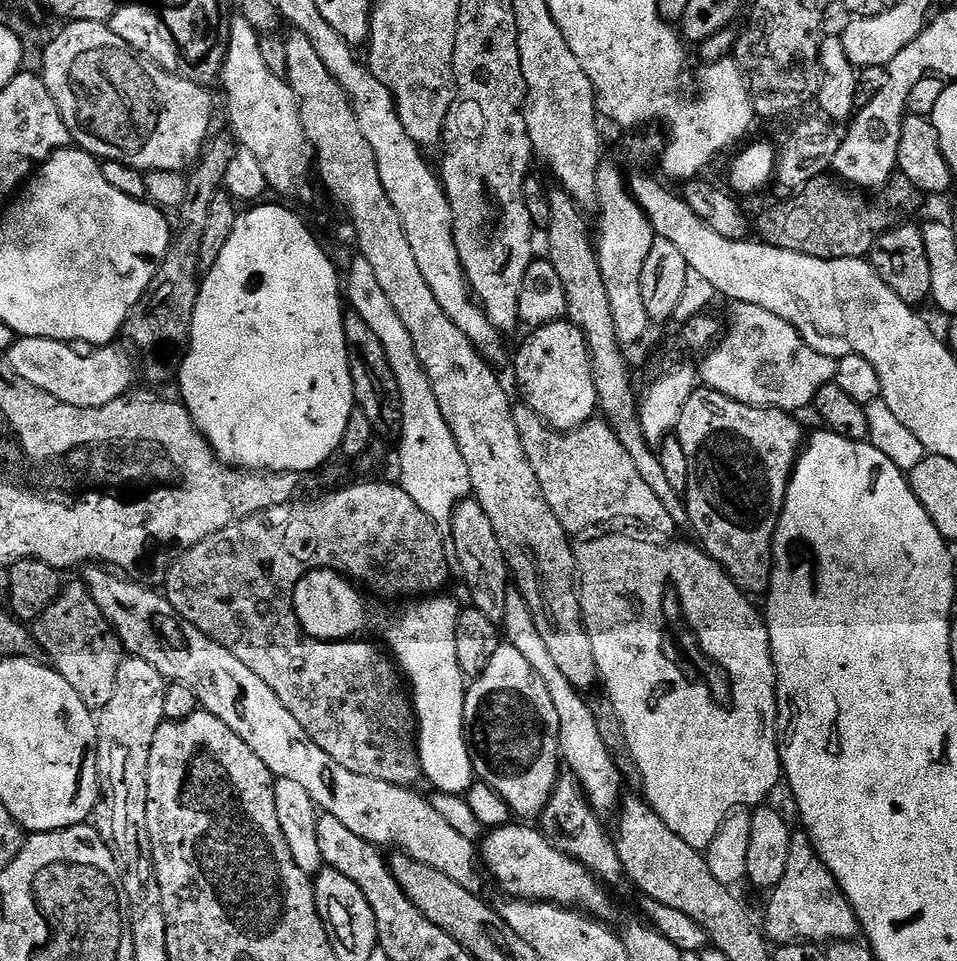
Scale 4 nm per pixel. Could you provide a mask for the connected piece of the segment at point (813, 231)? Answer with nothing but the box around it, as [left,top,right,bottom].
[754,174,922,260]

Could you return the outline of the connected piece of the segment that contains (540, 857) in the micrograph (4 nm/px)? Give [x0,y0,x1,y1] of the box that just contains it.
[482,822,616,922]

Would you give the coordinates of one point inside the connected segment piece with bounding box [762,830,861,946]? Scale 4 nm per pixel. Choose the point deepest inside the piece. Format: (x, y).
(808, 905)

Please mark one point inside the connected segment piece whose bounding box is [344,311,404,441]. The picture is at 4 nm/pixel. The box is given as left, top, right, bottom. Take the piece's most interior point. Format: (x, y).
(376, 391)

